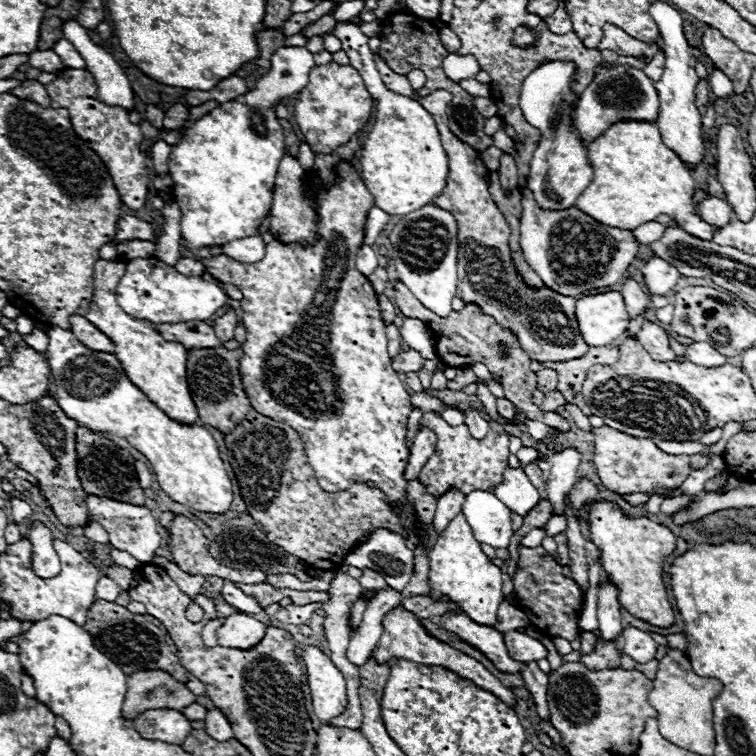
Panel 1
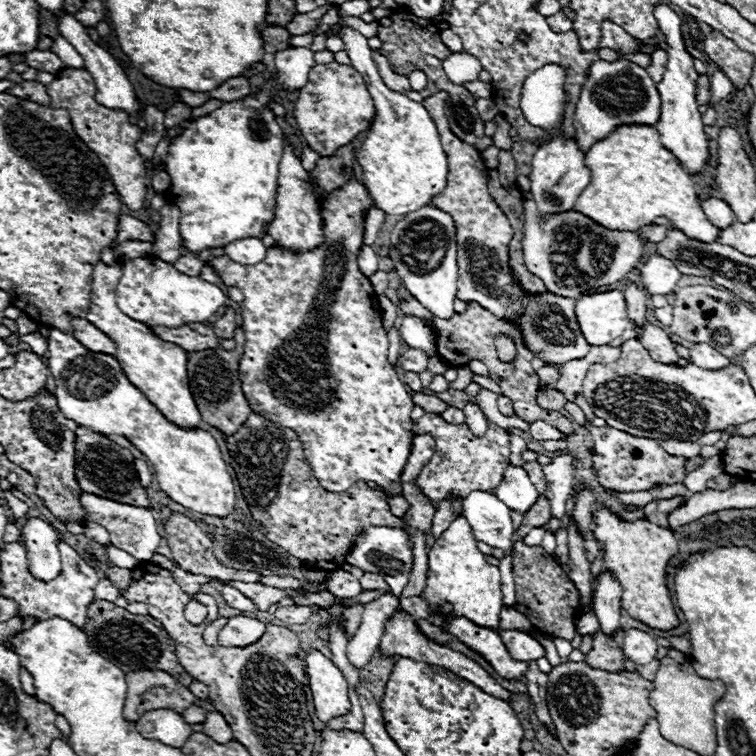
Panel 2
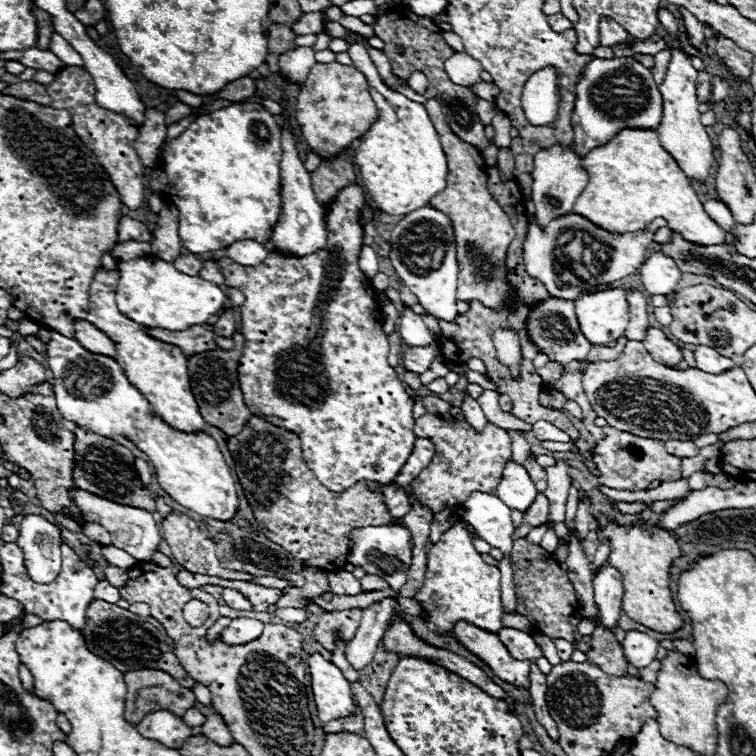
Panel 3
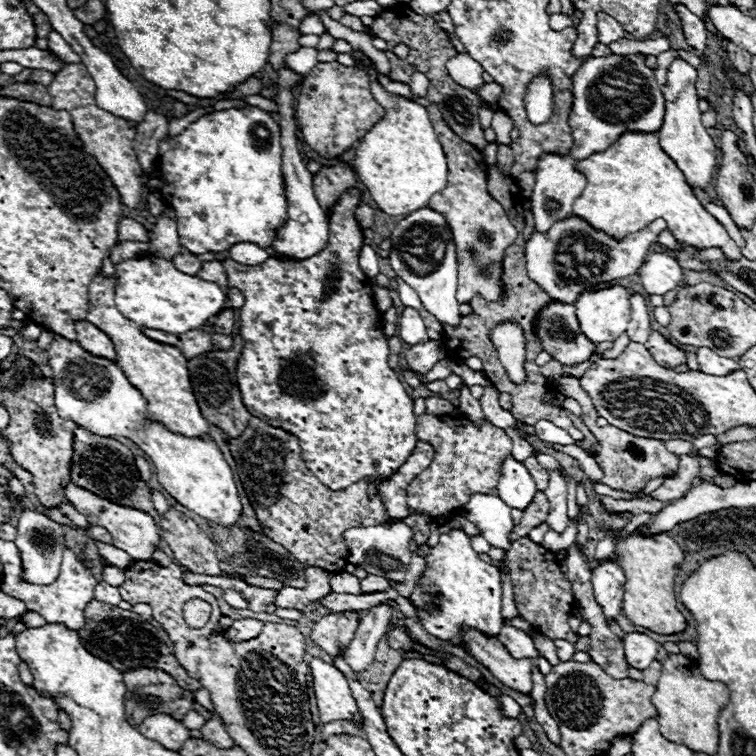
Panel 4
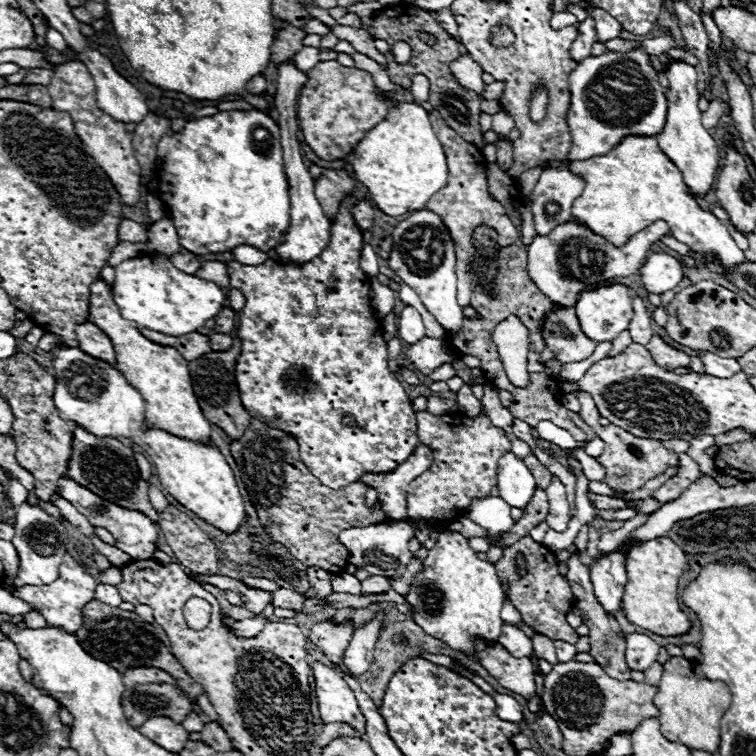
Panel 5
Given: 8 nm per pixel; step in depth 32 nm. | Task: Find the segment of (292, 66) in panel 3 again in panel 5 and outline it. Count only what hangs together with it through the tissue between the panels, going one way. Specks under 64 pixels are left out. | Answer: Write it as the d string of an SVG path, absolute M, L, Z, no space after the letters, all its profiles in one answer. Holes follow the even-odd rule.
M304 46L298 54L294 54L294 62L296 62L296 66L300 68L300 70L304 70L304 72L310 72L312 70L312 66L314 64L318 64L318 48L314 48L314 46Z

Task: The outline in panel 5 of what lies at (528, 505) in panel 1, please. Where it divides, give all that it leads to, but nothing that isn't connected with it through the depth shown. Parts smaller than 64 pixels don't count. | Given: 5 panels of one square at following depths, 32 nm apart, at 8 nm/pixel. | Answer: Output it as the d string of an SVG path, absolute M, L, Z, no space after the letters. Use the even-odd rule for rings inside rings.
M506 452L498 460L498 492L512 508L524 508L536 492L534 476L522 458L512 452Z

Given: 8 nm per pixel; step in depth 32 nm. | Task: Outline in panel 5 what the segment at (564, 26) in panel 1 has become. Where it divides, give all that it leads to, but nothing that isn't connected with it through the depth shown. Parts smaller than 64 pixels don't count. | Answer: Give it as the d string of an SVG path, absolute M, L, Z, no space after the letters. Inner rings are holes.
M554 12L550 24L552 24L552 28L564 28L564 26L568 26L568 24L578 24L578 20L576 20L576 16L570 14L570 12Z

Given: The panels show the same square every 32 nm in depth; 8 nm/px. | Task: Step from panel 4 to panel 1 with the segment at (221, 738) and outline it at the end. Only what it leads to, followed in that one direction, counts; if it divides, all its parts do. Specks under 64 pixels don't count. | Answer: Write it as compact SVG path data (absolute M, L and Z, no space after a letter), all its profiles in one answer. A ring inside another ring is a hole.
M214 708L214 710L210 710L208 714L206 714L206 720L204 720L204 730L208 732L208 736L212 736L214 740L218 740L218 742L226 742L226 740L230 740L234 734L232 734L232 726L228 724L228 720L226 720L226 716L218 710L218 708Z

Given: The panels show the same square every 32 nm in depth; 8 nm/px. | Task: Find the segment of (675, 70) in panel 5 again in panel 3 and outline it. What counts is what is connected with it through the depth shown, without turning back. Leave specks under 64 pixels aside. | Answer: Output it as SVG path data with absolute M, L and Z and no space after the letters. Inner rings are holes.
M670 48L670 52L672 52L672 62L668 64L664 84L660 84L660 94L664 100L664 114L658 126L660 144L678 162L678 166L684 170L684 174L690 180L706 182L706 178L710 176L710 168L714 164L714 146L700 122L700 110L696 98L698 72L692 68L690 60L682 54L680 48Z

